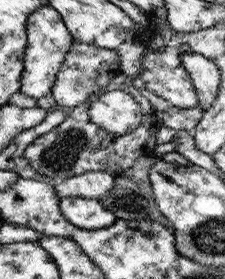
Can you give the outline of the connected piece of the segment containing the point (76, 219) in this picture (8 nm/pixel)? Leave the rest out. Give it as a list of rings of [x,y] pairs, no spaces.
[[[61,198],[63,213],[70,223],[80,229],[105,230],[119,222],[119,217],[104,206],[102,201],[92,198]]]

